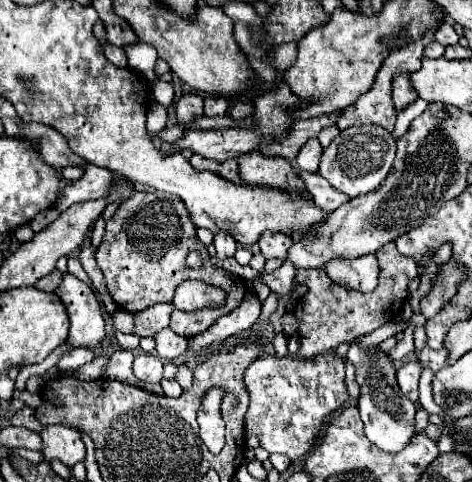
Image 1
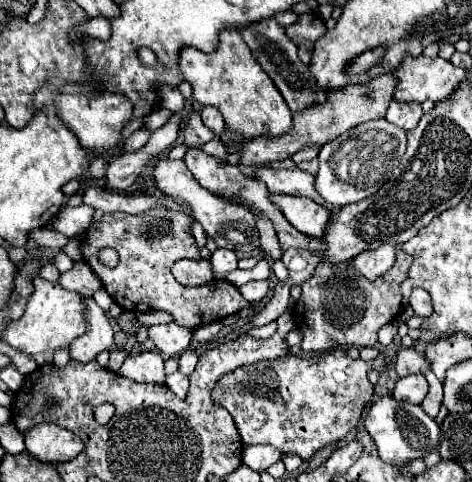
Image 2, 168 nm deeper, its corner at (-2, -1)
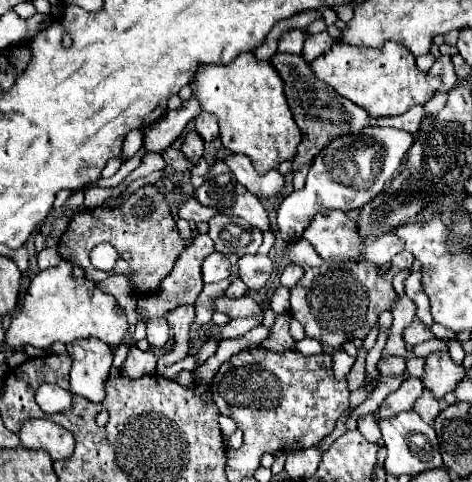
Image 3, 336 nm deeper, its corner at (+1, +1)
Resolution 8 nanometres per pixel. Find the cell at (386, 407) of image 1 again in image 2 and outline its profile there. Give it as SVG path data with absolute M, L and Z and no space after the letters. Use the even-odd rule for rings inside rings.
M392 394L376 396L376 400L366 408L364 428L376 442L380 458L390 464L404 464L416 458L426 458L426 454L438 444L440 434L438 424L420 406L398 402Z

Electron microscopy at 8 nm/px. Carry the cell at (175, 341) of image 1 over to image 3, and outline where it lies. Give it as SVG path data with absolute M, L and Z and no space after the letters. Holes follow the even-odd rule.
M161 316L161 318L151 318L147 322L147 340L153 348L163 348L165 342L171 338L169 334L169 324L167 320Z

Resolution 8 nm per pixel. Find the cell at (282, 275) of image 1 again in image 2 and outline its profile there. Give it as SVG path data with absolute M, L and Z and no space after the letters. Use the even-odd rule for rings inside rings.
M262 280L262 282L248 282L244 286L240 286L238 290L242 292L242 296L248 300L248 302L260 302L266 294L268 294L268 280Z

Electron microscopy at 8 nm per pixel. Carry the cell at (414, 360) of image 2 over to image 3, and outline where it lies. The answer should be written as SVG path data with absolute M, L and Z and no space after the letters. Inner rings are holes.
M385 356L377 362L377 370L381 376L401 376L405 370L405 358L401 356Z

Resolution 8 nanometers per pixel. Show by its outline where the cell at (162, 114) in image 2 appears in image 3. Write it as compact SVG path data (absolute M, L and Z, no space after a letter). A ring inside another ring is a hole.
M135 130L135 132L129 132L129 134L127 134L127 138L125 138L125 142L123 142L123 150L121 150L121 160L123 160L123 162L135 156L135 152L143 146L143 144L141 144L143 137L144 132L141 132L141 130Z

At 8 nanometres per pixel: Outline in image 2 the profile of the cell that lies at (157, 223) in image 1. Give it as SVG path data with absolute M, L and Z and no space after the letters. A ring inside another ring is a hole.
M152 208L140 216L130 216L126 212L114 212L114 214L104 214L102 220L98 222L98 228L92 230L88 228L86 232L86 238L84 238L84 258L88 262L88 266L96 272L96 276L102 280L102 286L106 288L106 292L112 296L112 300L122 306L122 310L126 312L134 312L134 314L140 314L140 312L148 312L148 310L166 310L168 314L172 314L174 322L182 328L188 328L188 330L194 330L194 328L200 328L200 326L206 326L206 324L212 324L216 320L222 320L224 316L230 316L230 314L236 314L240 312L242 308L248 308L250 302L242 298L240 290L231 284L227 280L215 281L215 286L212 284L202 284L200 288L184 288L178 280L174 280L170 268L176 260L180 258L194 258L194 260L200 260L200 250L194 242L194 236L192 236L192 218L182 214L182 212L176 212L176 210L168 210L168 208ZM102 248L114 248L118 252L118 266L114 268L108 268L104 266L100 260L98 260L98 252Z

